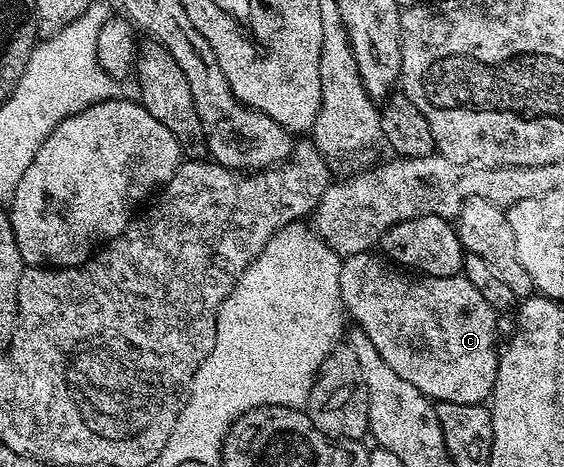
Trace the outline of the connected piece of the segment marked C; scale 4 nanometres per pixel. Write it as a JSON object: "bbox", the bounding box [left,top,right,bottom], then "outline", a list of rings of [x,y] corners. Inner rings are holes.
{"bbox":[341,251,500,404],"outline":[[[370,251],[357,253],[343,260],[341,298],[346,315],[350,319],[352,316],[354,323],[369,336],[377,354],[381,354],[405,382],[413,382],[421,394],[435,402],[444,400],[462,404],[482,404],[490,397],[495,389],[500,354],[497,344],[495,348],[497,313],[464,275],[408,274],[392,266],[382,255]]]}

